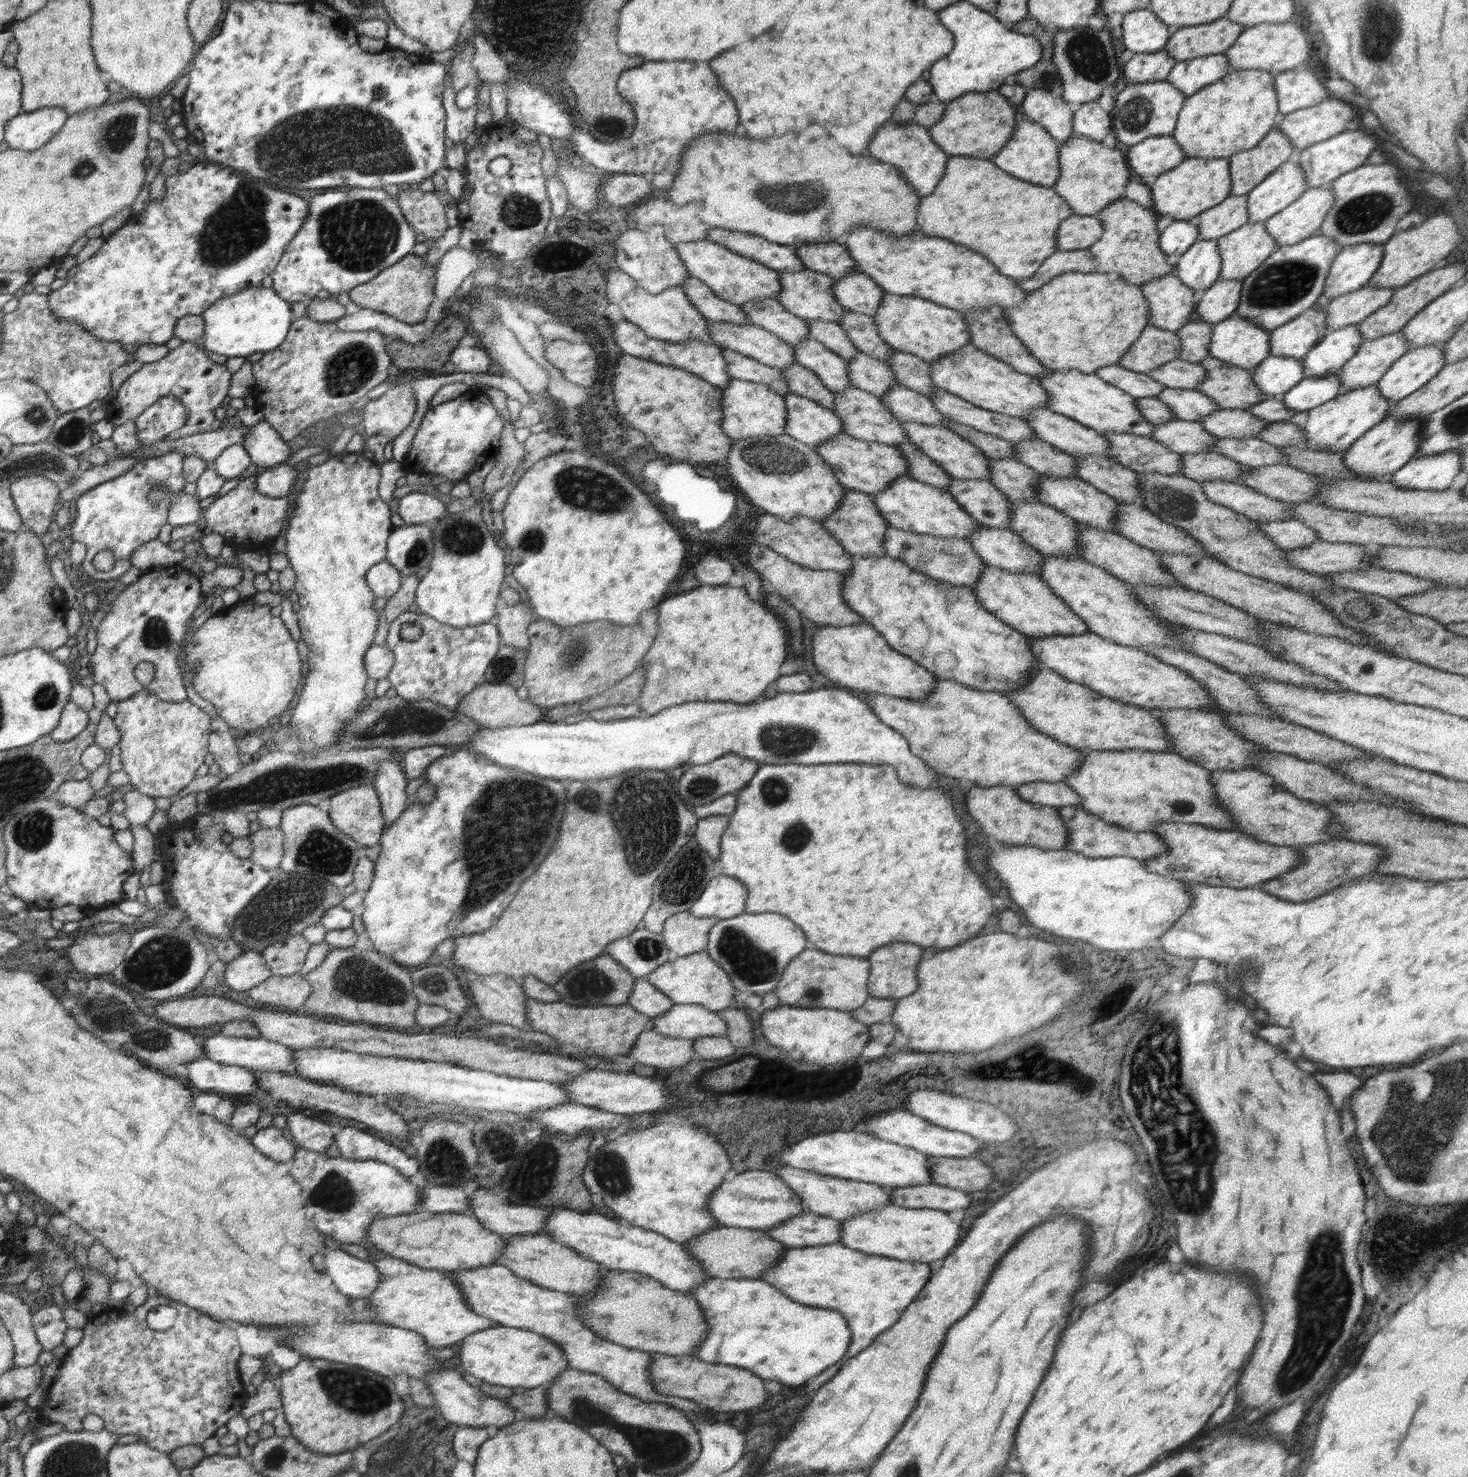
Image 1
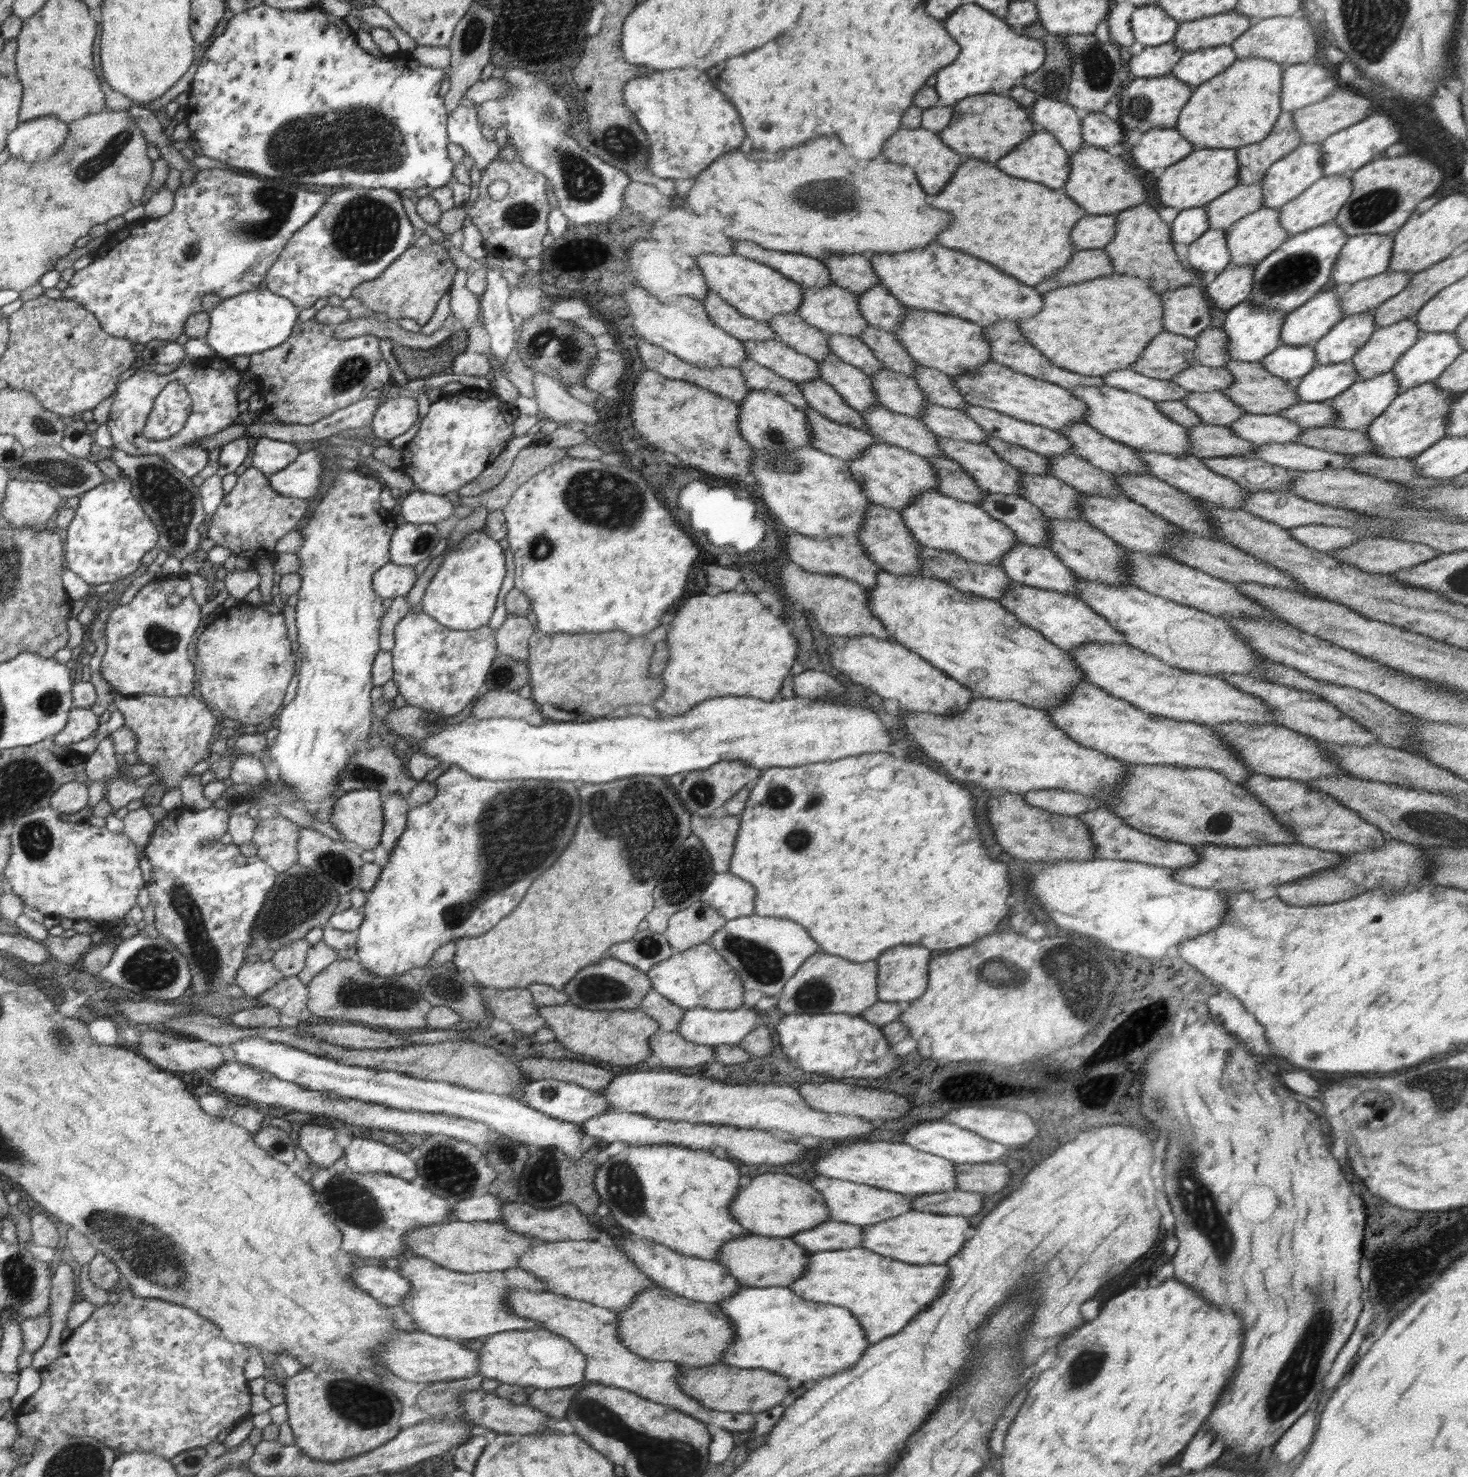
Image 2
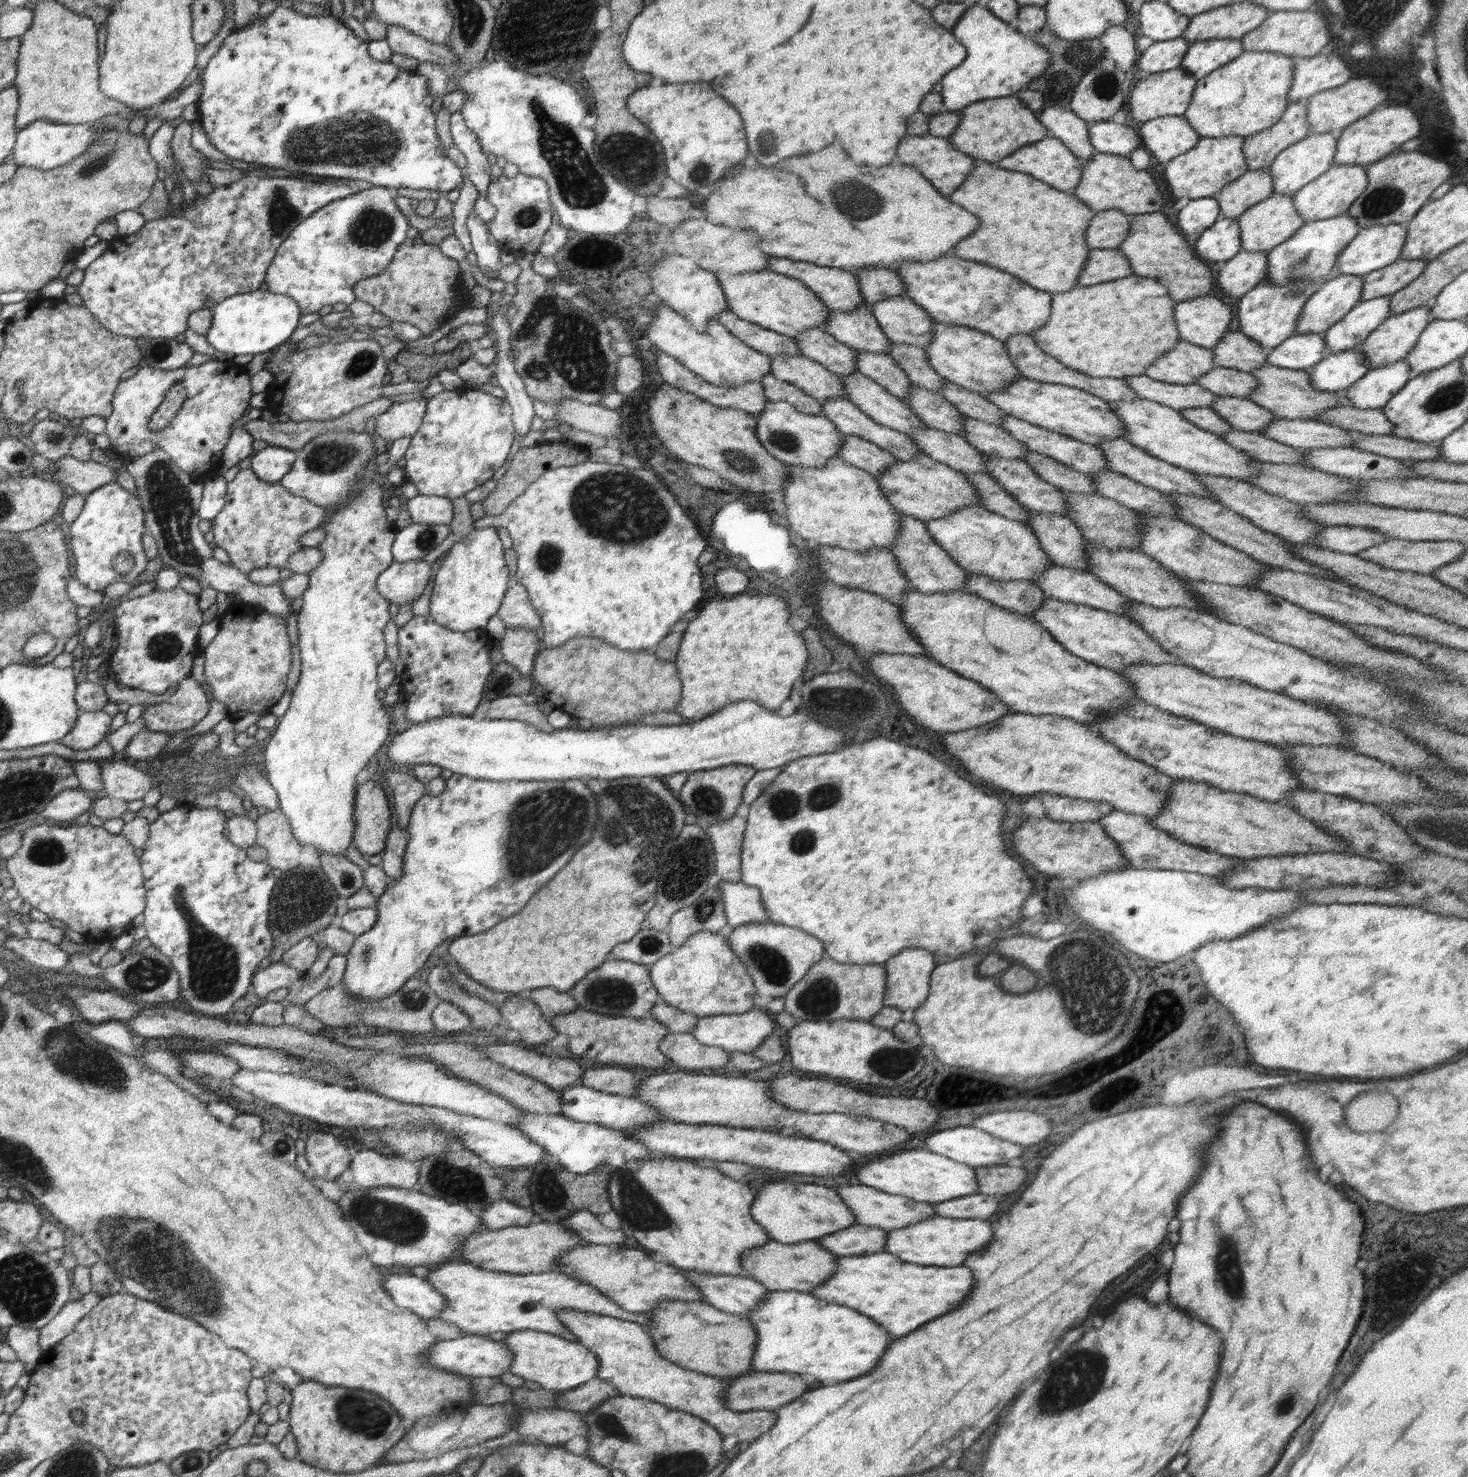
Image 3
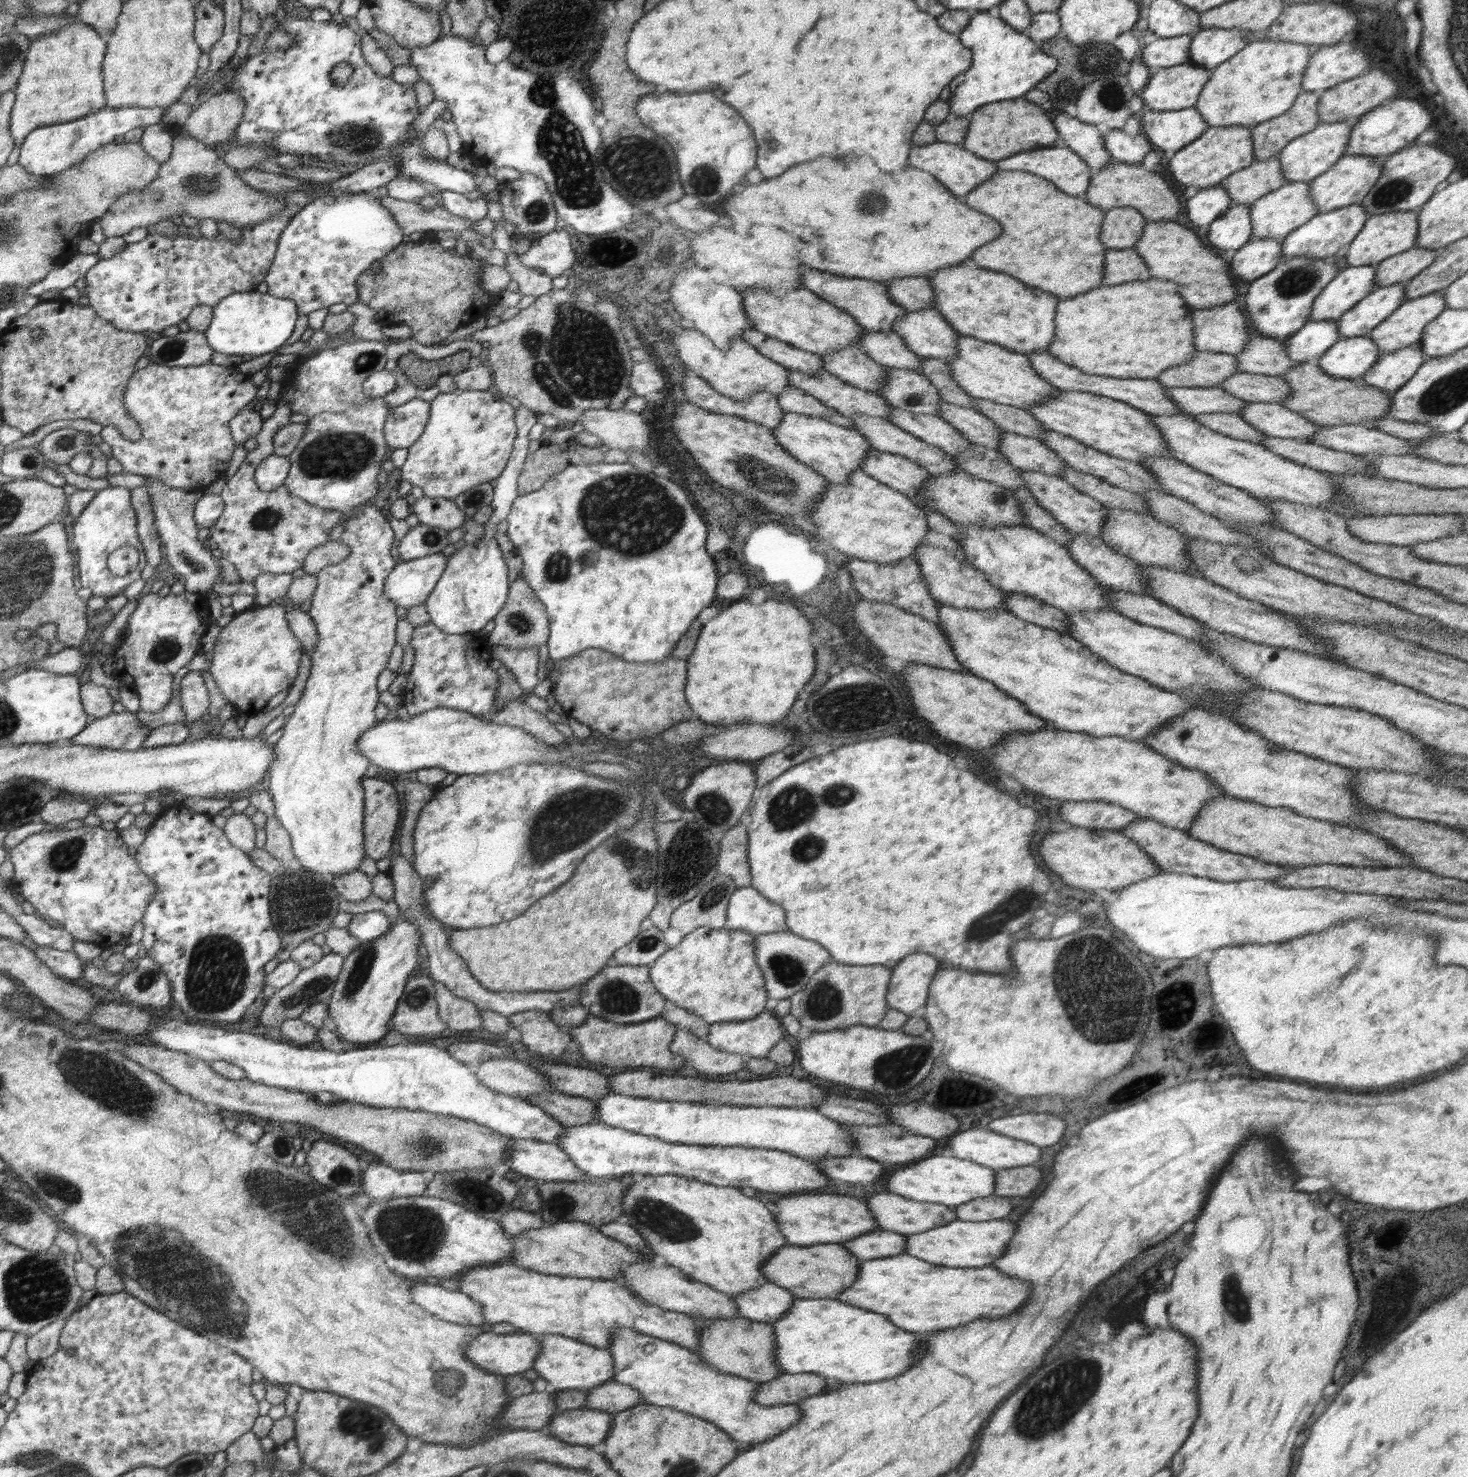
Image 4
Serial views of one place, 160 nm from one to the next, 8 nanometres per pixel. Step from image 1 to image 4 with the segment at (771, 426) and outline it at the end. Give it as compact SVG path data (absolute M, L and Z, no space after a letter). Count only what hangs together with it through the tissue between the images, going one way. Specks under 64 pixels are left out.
M785 412L778 427L773 430L776 442L800 462L814 468L822 476L834 485L844 484L848 475L860 469L860 463L864 460L871 448L865 436L854 428L832 424L829 420L806 416L803 414Z

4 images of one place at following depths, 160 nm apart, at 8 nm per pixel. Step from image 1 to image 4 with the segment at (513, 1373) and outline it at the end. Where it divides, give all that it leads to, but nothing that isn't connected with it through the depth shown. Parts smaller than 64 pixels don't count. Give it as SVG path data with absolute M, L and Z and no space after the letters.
M546 1335L543 1338L540 1352L531 1368L536 1370L538 1376L549 1382L549 1386L555 1390L589 1389L608 1381L614 1381L614 1357L607 1349L574 1340L572 1337Z

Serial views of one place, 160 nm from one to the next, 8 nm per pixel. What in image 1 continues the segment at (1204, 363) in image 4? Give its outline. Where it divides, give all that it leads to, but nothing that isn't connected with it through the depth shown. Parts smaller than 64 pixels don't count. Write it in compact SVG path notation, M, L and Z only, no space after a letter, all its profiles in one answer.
M1148 326L1117 363L1134 372L1147 374L1153 368L1178 359L1179 352L1180 339L1176 332Z

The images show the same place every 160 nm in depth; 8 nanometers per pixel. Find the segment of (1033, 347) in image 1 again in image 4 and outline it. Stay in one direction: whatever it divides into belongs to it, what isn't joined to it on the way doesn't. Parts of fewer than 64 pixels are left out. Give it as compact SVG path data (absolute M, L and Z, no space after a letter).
M1166 279L1132 281L1112 288L1095 288L1072 298L1059 299L1054 322L1056 336L1047 352L1060 362L1079 368L1086 374L1154 379L1171 366L1187 363L1198 351L1193 343L1190 310L1176 285Z

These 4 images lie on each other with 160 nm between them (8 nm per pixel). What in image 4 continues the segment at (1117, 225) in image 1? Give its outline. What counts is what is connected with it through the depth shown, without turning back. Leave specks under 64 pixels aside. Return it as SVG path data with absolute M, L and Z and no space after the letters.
M1147 221L1141 232L1141 237L1132 248L1142 257L1152 278L1173 282L1184 302L1194 308L1217 307L1221 304L1231 303L1236 298L1237 289L1234 287L1234 280L1230 278L1228 261L1215 250L1210 250L1203 245L1198 239L1198 235L1184 225L1175 221Z

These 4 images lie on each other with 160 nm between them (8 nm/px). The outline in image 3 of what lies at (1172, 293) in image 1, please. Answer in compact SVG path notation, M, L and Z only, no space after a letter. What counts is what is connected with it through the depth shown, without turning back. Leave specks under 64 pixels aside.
M1214 294L1177 302L1173 315L1180 339L1204 348L1211 349L1230 332L1232 308Z

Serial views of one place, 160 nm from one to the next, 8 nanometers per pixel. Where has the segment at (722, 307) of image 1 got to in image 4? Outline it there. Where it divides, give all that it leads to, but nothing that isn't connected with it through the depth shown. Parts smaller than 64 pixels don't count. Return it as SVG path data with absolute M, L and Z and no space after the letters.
M748 329L741 334L741 338L754 345L764 356L771 357L789 370L813 373L823 369L823 359L819 354L794 348L791 344L769 337L759 330Z

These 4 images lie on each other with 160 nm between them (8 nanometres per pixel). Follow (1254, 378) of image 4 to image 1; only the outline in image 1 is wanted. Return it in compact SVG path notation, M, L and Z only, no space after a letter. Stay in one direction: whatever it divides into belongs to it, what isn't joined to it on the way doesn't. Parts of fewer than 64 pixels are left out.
M1174 359L1158 368L1147 372L1154 380L1170 388L1194 389L1206 376L1206 371L1199 363Z

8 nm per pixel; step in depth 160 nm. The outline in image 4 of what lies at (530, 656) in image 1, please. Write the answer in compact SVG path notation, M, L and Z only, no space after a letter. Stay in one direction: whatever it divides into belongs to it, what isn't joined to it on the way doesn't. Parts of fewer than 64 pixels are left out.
M591 648L569 656L568 659L549 660L549 670L558 673L551 690L556 696L558 710L571 714L590 729L618 741L636 741L660 734L673 724L695 718L695 712L687 703L687 659L668 657L663 661L632 662L622 660L601 648Z

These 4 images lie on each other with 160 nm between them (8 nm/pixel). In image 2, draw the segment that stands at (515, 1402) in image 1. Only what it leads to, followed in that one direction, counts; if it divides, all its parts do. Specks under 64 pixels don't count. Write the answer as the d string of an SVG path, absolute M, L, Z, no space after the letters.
M586 1381L562 1388L536 1389L528 1395L526 1405L540 1409L554 1419L562 1419L570 1406L572 1397L579 1393L580 1387Z

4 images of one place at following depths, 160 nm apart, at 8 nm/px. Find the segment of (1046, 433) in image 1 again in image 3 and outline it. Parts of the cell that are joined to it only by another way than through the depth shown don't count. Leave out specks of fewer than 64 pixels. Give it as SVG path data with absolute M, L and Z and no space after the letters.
M1124 438L1106 439L1099 444L1105 459L1107 460L1107 468L1115 473L1127 476L1130 480L1135 480L1144 486L1155 488L1162 493L1180 493L1183 495L1198 495L1202 498L1212 498L1213 495L1199 480L1193 477L1190 470L1164 462L1144 449L1134 446Z

